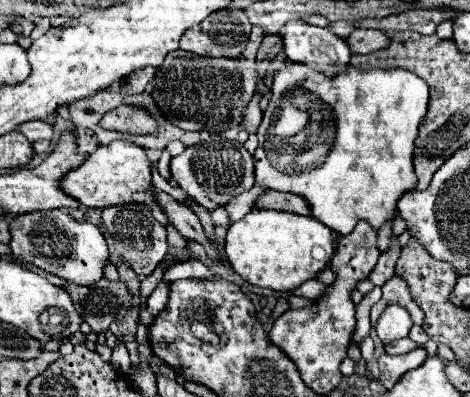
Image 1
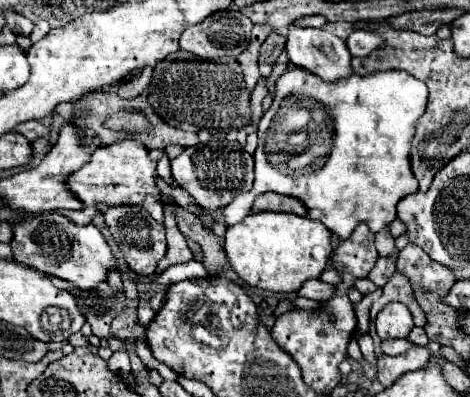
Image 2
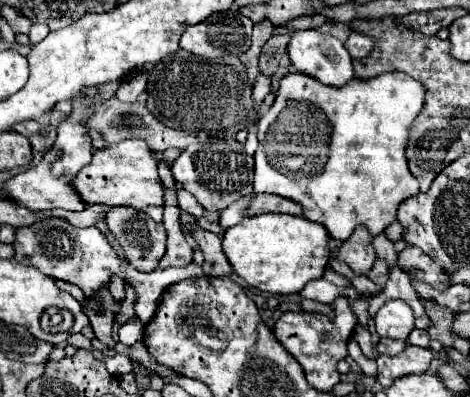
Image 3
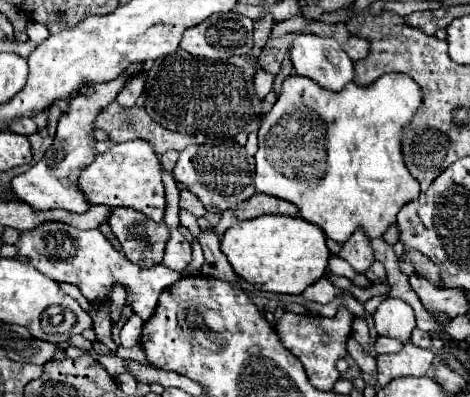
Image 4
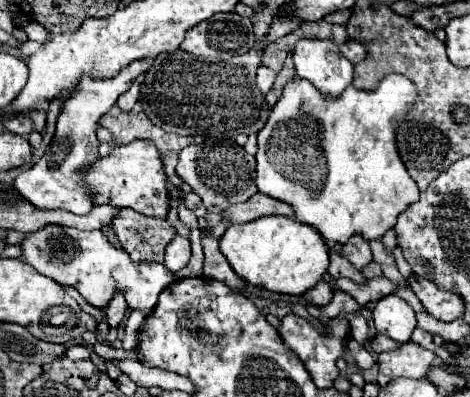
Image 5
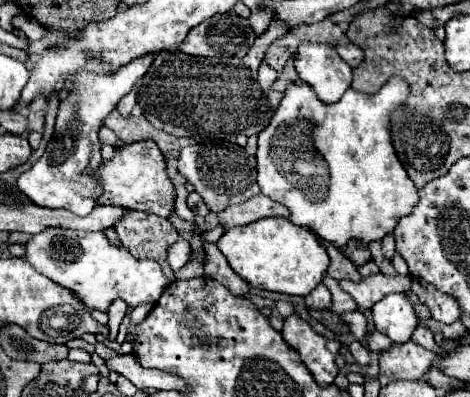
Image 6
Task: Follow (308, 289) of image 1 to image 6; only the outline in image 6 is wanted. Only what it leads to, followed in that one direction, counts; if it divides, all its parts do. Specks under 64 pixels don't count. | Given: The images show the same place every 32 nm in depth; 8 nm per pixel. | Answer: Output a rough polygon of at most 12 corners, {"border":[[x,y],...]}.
{"border":[[324,284],[306,296],[308,310],[330,310],[332,296]]}

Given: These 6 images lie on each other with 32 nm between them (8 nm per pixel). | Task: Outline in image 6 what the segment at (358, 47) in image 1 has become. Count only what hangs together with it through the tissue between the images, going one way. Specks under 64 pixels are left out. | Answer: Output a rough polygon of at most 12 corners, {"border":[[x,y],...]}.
{"border":[[354,44],[336,46],[338,56],[350,68],[356,68],[364,52]]}

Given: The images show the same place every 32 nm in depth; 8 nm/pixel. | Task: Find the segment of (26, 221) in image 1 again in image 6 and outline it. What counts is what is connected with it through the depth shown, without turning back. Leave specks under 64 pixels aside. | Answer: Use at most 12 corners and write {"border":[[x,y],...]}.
{"border":[[46,228],[24,258],[108,312],[156,302],[156,260],[112,248],[104,232]]}

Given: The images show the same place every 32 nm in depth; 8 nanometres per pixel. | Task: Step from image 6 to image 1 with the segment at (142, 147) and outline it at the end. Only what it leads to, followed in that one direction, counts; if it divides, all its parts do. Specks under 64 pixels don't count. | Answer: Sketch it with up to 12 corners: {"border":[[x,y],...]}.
{"border":[[128,140],[98,146],[62,178],[86,208],[154,200],[152,162]]}

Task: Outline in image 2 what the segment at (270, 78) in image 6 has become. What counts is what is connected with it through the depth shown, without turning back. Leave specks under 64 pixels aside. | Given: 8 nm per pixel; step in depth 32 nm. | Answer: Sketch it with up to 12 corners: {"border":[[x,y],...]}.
{"border":[[266,78],[252,90],[252,124],[262,118],[262,100],[268,94]]}

